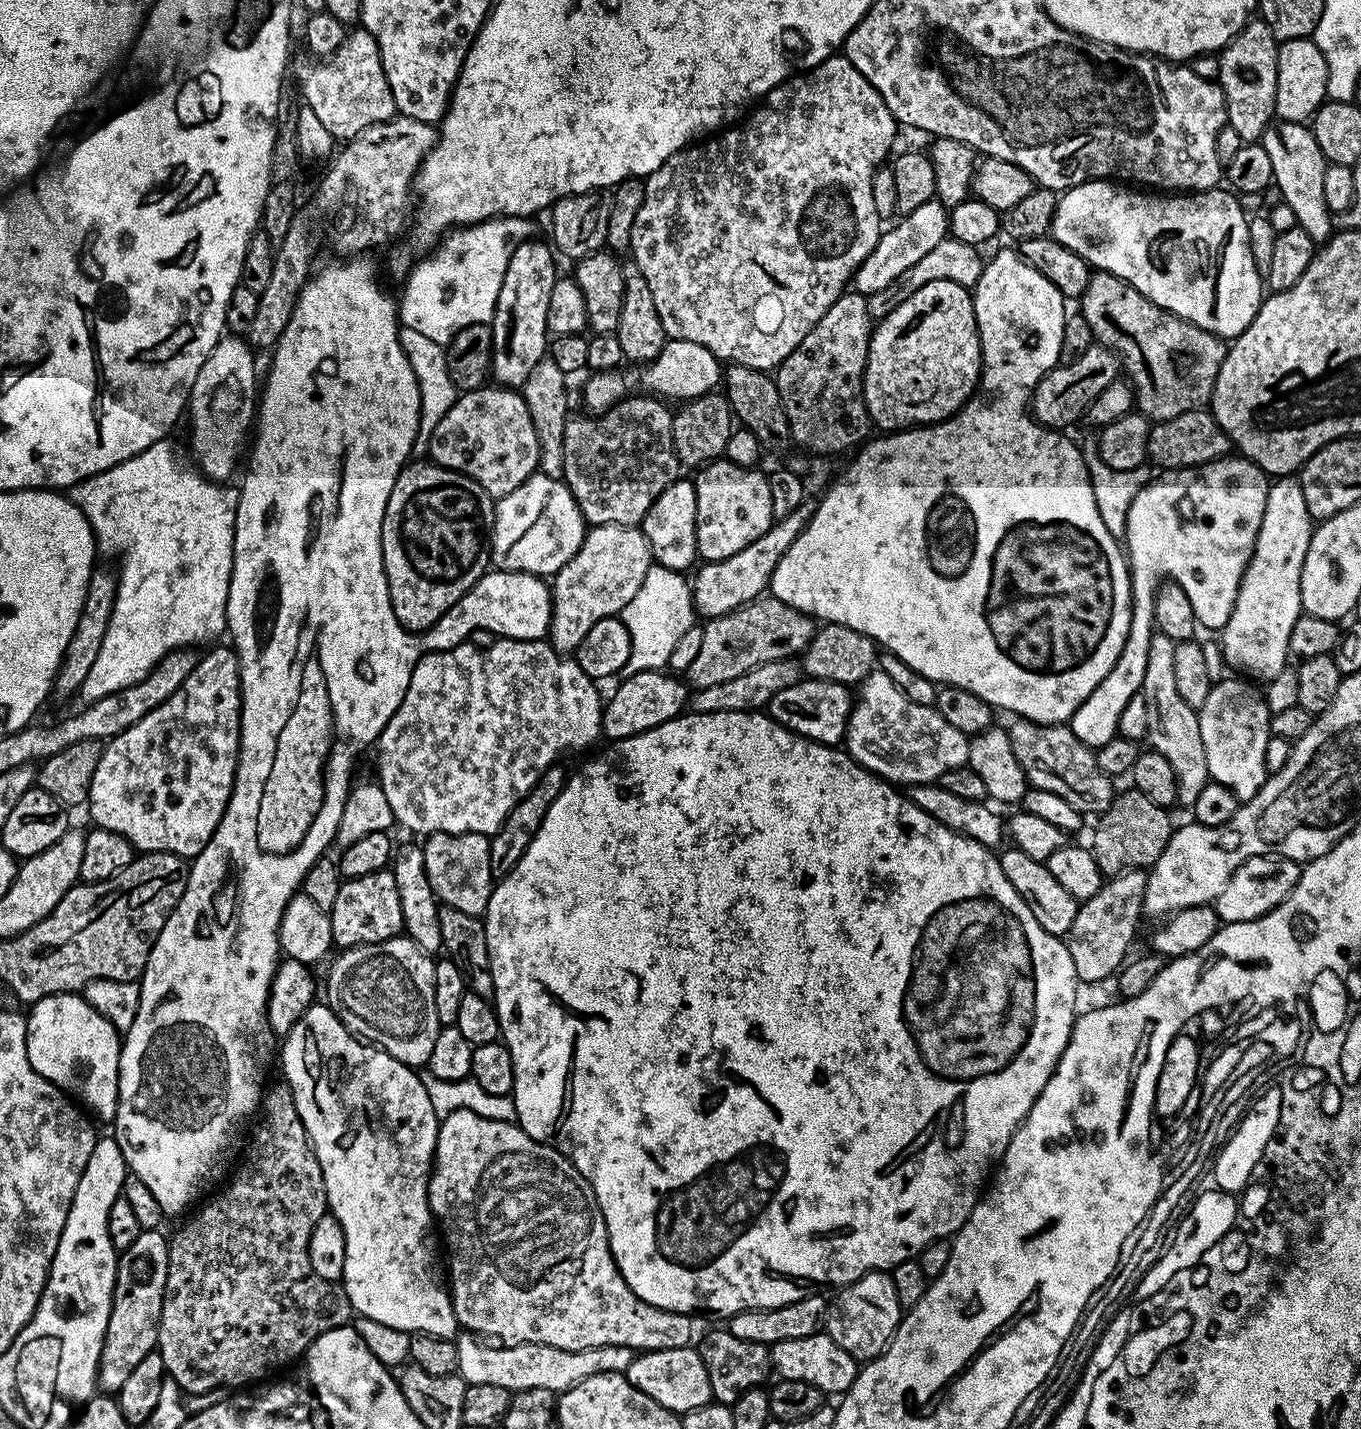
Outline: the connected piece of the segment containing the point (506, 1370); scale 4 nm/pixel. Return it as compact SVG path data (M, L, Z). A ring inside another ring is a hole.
M464 1334L456 1340L458 1350L458 1375L464 1379L467 1385L487 1382L493 1386L506 1386L513 1394L531 1388L541 1388L550 1390L557 1394L565 1392L567 1388L573 1388L578 1382L590 1378L594 1374L606 1374L607 1372L627 1373L632 1361L633 1349L626 1346L598 1346L597 1348L587 1348L586 1350L558 1350L554 1346L545 1344L509 1344L507 1346L495 1346L491 1348L491 1343L481 1342L475 1335Z

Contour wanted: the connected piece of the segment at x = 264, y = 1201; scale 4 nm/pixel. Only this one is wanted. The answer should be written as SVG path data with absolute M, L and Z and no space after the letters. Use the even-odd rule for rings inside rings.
M279 1083L274 1085L272 1089L269 1087L263 1093L262 1111L259 1113L259 1116L261 1115L260 1125L257 1126L256 1133L253 1134L252 1141L248 1144L248 1153L245 1154L244 1161L242 1161L243 1156L239 1161L239 1164L241 1163L240 1169L238 1169L238 1164L235 1171L231 1173L230 1179L223 1185L225 1188L213 1200L205 1199L187 1217L189 1220L176 1233L171 1233L168 1241L168 1273L166 1274L162 1314L160 1315L158 1351L162 1354L165 1373L185 1394L200 1396L203 1392L215 1392L223 1389L223 1384L232 1388L228 1390L236 1390L239 1389L236 1388L239 1384L260 1380L263 1376L268 1376L271 1372L286 1367L291 1360L299 1361L308 1351L308 1347L322 1334L326 1334L326 1330L343 1328L354 1316L352 1303L346 1294L343 1283L321 1278L320 1275L314 1274L314 1266L310 1266L310 1254L308 1253L310 1230L314 1230L314 1222L318 1222L318 1218L322 1218L328 1212L326 1182L322 1178L322 1166L312 1148L311 1140L308 1139L308 1132L304 1129L302 1118L294 1106L292 1089L288 1087L287 1083Z

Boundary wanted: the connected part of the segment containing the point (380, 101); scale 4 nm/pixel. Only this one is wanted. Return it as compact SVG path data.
M363 26L349 31L342 46L338 46L338 50L334 50L334 54L323 62L305 59L296 64L295 83L299 95L336 142L350 141L359 132L366 130L366 126L386 122L397 115L394 94L390 94L386 70L382 70L378 42L374 42L374 38Z

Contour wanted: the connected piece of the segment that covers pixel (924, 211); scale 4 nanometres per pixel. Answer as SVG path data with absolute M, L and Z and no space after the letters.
M935 198L918 206L908 216L901 217L898 224L891 225L892 229L885 229L881 233L874 250L855 272L852 279L853 289L869 296L890 286L892 281L896 281L902 273L914 266L923 255L930 254L949 235L948 218L948 210Z

